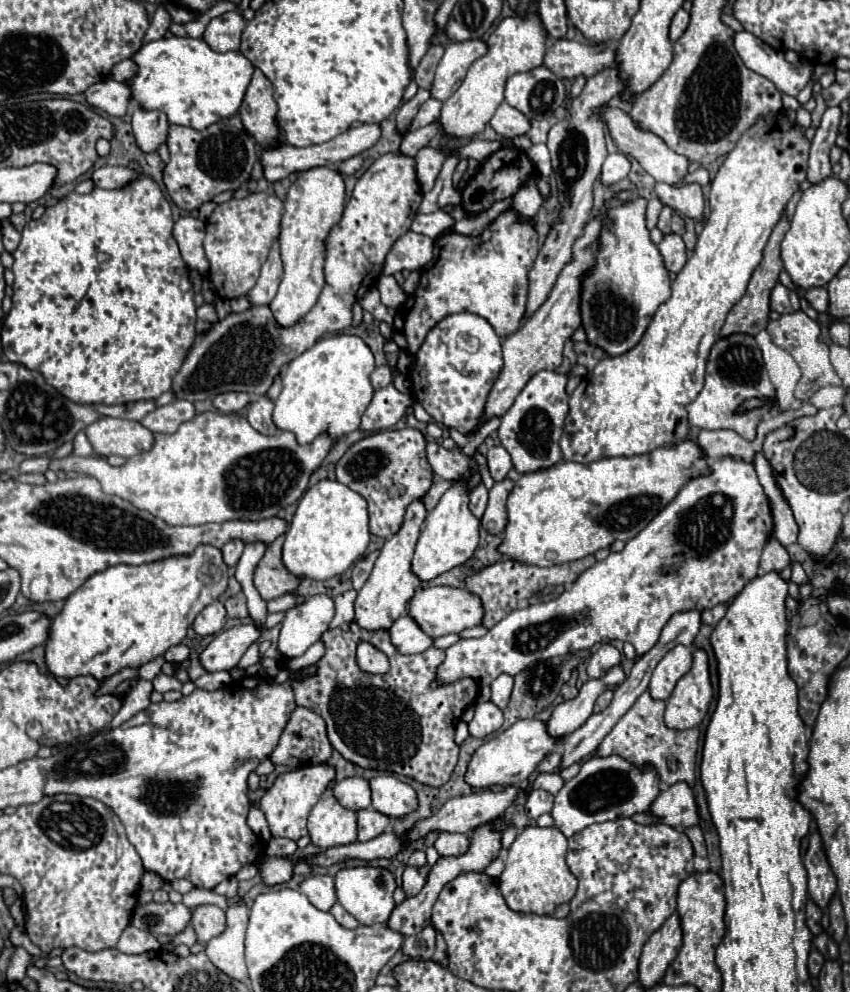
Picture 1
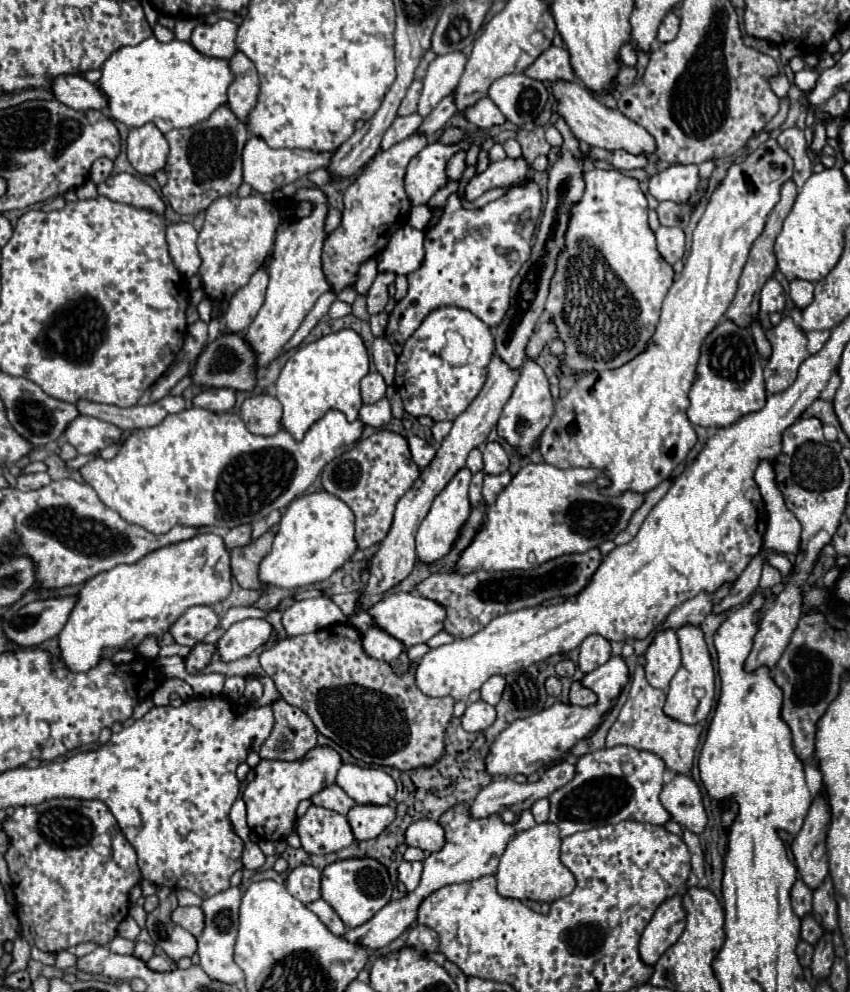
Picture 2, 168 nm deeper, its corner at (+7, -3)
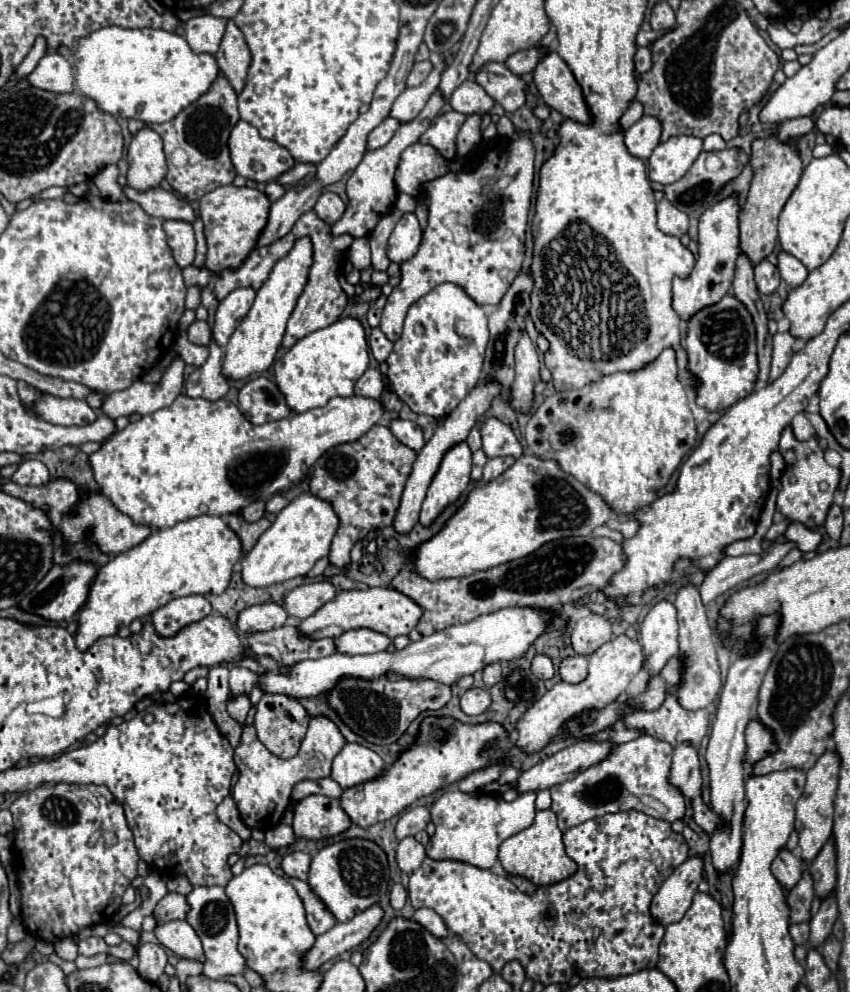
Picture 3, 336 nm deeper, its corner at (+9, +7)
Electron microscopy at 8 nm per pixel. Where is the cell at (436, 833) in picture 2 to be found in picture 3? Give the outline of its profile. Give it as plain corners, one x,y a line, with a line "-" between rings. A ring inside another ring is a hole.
416,806
404,812
396,824
396,838
402,840
406,836
414,836
416,832
424,830
426,824
430,822
430,812
426,806

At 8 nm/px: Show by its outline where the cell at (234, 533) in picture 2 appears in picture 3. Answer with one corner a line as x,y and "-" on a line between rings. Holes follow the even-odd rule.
256,500
252,504
248,504
244,510
242,510
242,516
248,520
248,522
256,522
264,516
266,512
266,502
264,500

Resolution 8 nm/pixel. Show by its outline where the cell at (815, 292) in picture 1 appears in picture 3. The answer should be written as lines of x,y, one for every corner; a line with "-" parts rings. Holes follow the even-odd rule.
780,250
780,254
778,254
778,270
780,270
782,280
786,280
788,286
792,286
792,288
800,286
808,276
806,266
798,258
794,258
792,254
788,254
784,250

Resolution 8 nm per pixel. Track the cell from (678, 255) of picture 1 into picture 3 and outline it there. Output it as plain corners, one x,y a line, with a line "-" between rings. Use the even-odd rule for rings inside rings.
662,198
658,202
658,228
664,234
680,238
688,230
688,216
682,210
678,210
674,204
666,202
666,198

